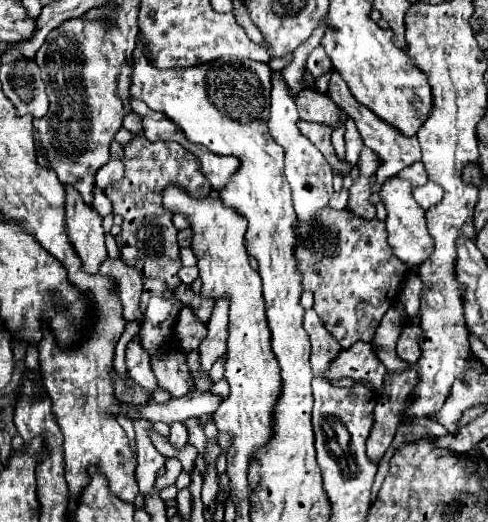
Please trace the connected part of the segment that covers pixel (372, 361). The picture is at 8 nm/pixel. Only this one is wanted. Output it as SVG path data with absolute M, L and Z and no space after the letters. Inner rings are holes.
M352 344L352 348L340 350L330 368L324 372L326 380L338 380L344 376L354 380L368 380L374 388L382 384L380 360L374 354L372 344Z

